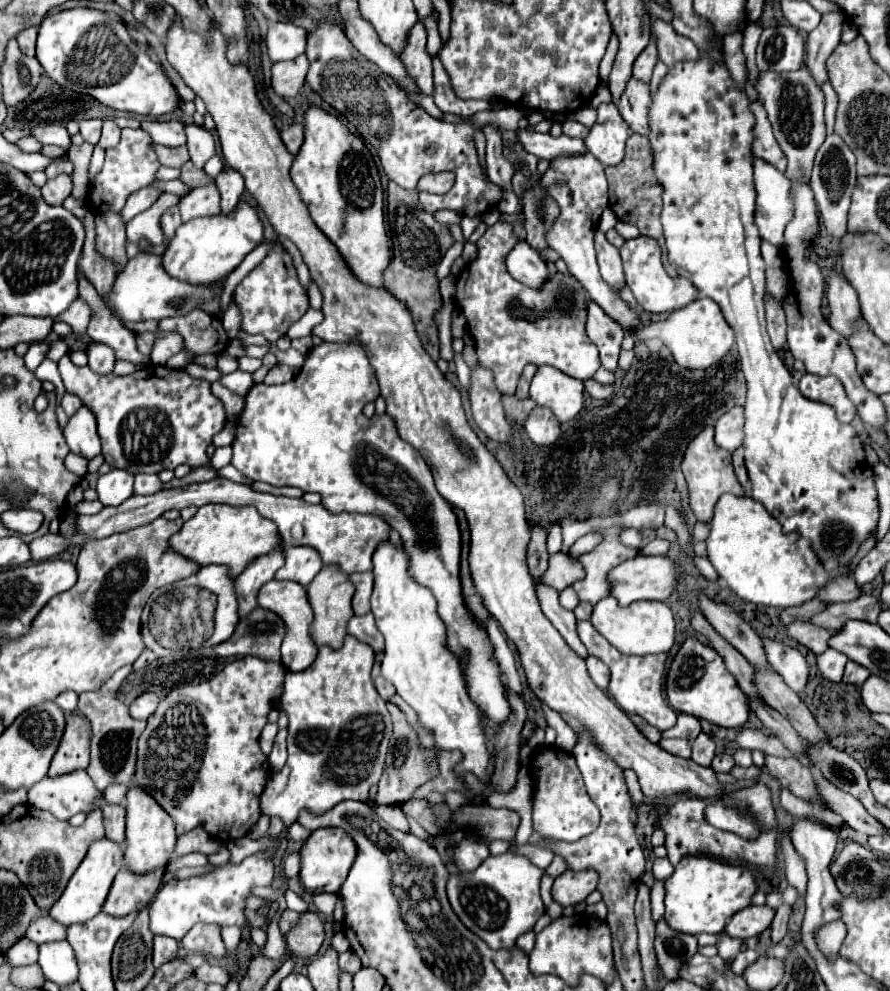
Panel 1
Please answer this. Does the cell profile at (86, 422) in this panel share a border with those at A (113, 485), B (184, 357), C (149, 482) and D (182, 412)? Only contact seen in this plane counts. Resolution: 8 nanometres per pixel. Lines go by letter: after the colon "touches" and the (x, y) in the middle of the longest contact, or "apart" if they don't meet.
A: apart
B: apart
C: apart
D: touches (96, 426)

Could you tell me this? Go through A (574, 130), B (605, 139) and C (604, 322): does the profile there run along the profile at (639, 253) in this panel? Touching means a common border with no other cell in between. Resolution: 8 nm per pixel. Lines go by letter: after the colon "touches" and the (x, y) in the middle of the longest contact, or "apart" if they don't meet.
A: apart
B: apart
C: apart

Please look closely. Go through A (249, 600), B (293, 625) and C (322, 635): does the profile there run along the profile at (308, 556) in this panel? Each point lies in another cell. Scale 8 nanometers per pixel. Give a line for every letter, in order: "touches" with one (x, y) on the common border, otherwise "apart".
A: touches (282, 565)
B: touches (291, 580)
C: touches (315, 576)

